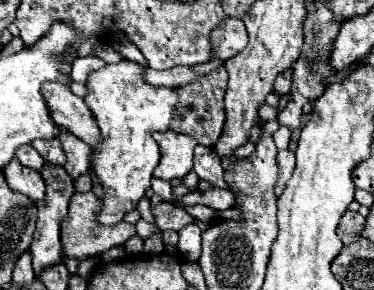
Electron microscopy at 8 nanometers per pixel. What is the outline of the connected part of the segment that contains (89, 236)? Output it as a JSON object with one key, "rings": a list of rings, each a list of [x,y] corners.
{"rings":[[[93,191],[87,193],[73,193],[71,201],[69,201],[69,213],[67,213],[67,221],[63,221],[61,225],[61,241],[63,241],[63,257],[67,259],[85,259],[85,257],[93,257],[99,253],[109,251],[111,247],[119,247],[123,245],[129,237],[135,235],[135,225],[131,223],[117,223],[113,227],[101,227],[95,223],[95,215],[99,209],[99,199]]]}

